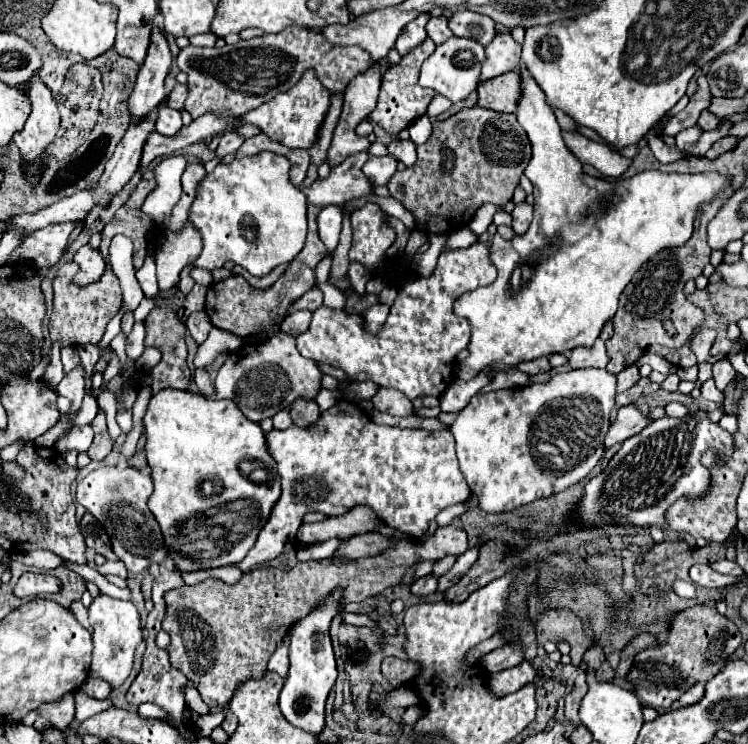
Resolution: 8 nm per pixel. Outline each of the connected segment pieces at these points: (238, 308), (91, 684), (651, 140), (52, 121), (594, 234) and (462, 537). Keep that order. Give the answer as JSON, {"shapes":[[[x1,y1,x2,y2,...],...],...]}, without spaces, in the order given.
{"shapes":[[[308,203,308,237,306,237,306,245,304,249,298,253,298,257,290,263,290,267,286,269,286,273,268,289,254,289,252,285,246,283,244,277,232,275,224,281,212,283,208,287,208,297,206,297,206,313,212,321,214,327,218,329,226,329,238,337,248,337,258,333,260,329,268,331,270,335,278,331,282,319,286,317,286,309,298,299,302,297,314,283,314,267,316,263,328,255,328,249,324,249,324,243,318,237,318,229,316,229,316,215,320,213,322,206]],[[88,677,80,689,88,697,94,697,94,699,108,699,108,695,112,691,110,685,106,685,106,681,98,681,98,679,92,679,92,677]],[[664,117,645,135,648,146,654,153,654,156,660,163,668,164,684,157,684,153,676,146,666,145,659,136,656,136,655,130,663,123]],[[38,75,26,81,26,87,28,87,26,95,30,99,32,111,24,129,16,131,12,141,18,145,22,159,26,163,34,163,28,167,28,177,30,181,36,181,40,175,40,169,36,167,38,157,42,149,54,139,60,125,60,113,52,97,52,91,46,89,46,85,40,81]],[[526,69,520,73,524,89,516,117,532,145,532,159,524,173,534,185,534,221,524,235,514,235,508,245,502,243,504,239,498,233,492,237,490,261,498,269,498,279,492,285,462,295,454,305,456,313,472,323,470,355,458,367,458,377,466,381,474,379,484,367,502,371,516,367,520,361,564,353,578,345,590,347,598,339,604,323,614,317,620,293,638,269,660,251,682,247,692,237,700,205,710,203,718,193,732,187,732,179,716,171,688,175,642,171,632,179,614,181,582,173,580,161,562,139,562,129,552,107,546,103,546,95]],[[446,525,438,527,436,533,424,541,422,547,416,547,414,543,406,541,406,537,402,537,394,547,378,557,330,557,324,561,296,563,296,567,292,569,262,565,242,575,236,585,208,579,198,585,172,589,164,595,166,617,162,621,162,629,172,639,168,647,170,663,196,683,196,689,210,707,226,707,234,695,236,685,240,685,248,677,260,677,276,645,286,637,290,627,306,617,310,609,334,587,346,587,344,605,364,601,370,595,378,595,384,589,398,585,404,571,412,563,420,559,442,559,446,555,458,557,466,549,466,531]]]}

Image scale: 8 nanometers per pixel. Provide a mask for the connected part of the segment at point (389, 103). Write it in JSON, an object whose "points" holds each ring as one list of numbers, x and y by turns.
{"points":[[426,37,422,41,422,45,414,47,410,53,406,53,400,63,396,65,388,65,388,69,384,71,384,79,382,79,382,87,380,87,380,97,378,97,378,105,376,109,366,117,368,121,380,125,386,133,390,135,398,135,402,129,406,129,410,123,414,123,418,117,422,117,430,105,430,101,434,99,434,89,424,89,418,85,418,73,420,73,420,65,422,61,436,49,434,41,430,37]]}

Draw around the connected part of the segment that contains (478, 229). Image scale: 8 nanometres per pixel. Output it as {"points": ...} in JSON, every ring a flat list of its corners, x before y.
{"points":[[490,203,483,205,476,211,474,217,471,219,470,223,468,223,468,227,477,236,483,234,492,224,494,214,498,209,502,209,502,207,498,207]]}

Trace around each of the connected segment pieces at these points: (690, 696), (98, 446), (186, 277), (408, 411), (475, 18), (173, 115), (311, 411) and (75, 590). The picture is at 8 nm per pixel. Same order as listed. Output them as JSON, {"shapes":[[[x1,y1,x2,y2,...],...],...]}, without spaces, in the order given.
{"shapes":[[[698,683,698,685,692,685,678,701,678,705,692,705,694,701,700,701,702,699,702,693,704,693,704,685]],[[102,409,98,411,98,415,92,421,92,429,94,429,94,441,88,449,88,455,90,455,92,461,100,461,112,451,112,449,108,449,110,437,108,437,108,431,106,431,106,413]],[[188,266,180,273,180,283,178,287,184,295,187,295,195,285,195,281,190,276,190,271,192,268,192,266]],[[382,387,374,397,372,397,372,403,376,409,384,411,384,413,390,413,390,415,398,415,398,417,410,417,414,415,414,405,410,399,406,399,400,391,396,389,388,389,388,387]],[[458,11,450,19,450,29,458,37,470,37,476,39,482,45,488,45,496,35,496,23,494,19,474,13,474,11]],[[160,107,158,119,156,119,156,131,162,135,174,135,182,127,180,111,174,111,170,107]],[[298,397,292,405,290,405,290,417,296,425,300,427,310,427,320,415,320,407,316,405,316,401,310,399,302,399]],[[56,567,54,575,62,581,62,589,60,589,60,593,50,595,50,599,54,599,56,603,60,603,64,607,70,607,70,603,80,599,82,593,86,591,84,579,78,573,74,573,74,571,66,569,66,567]]]}

